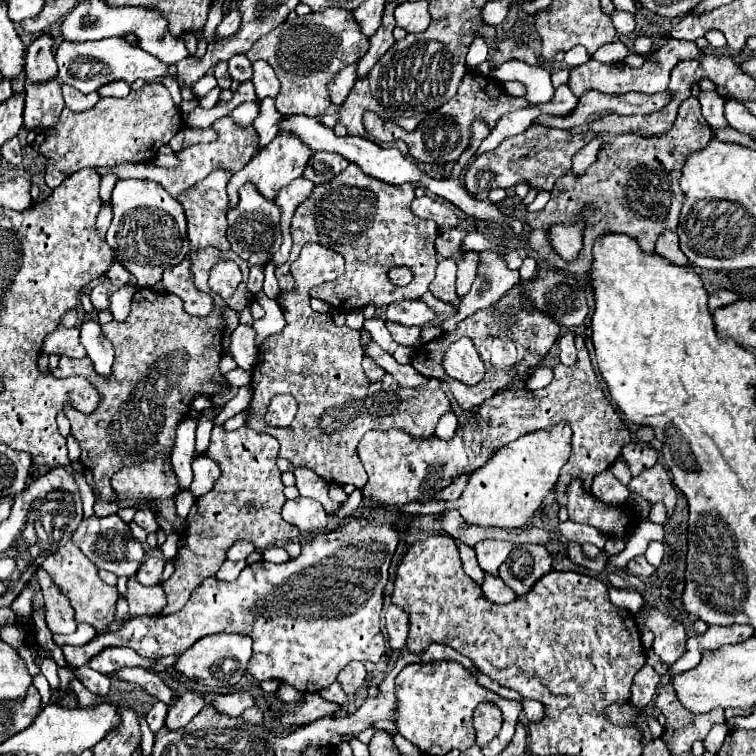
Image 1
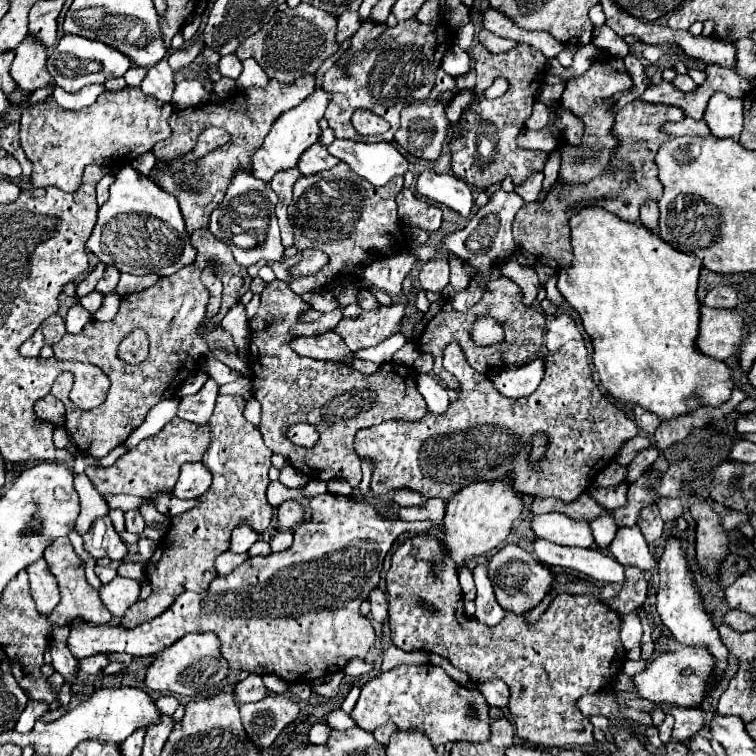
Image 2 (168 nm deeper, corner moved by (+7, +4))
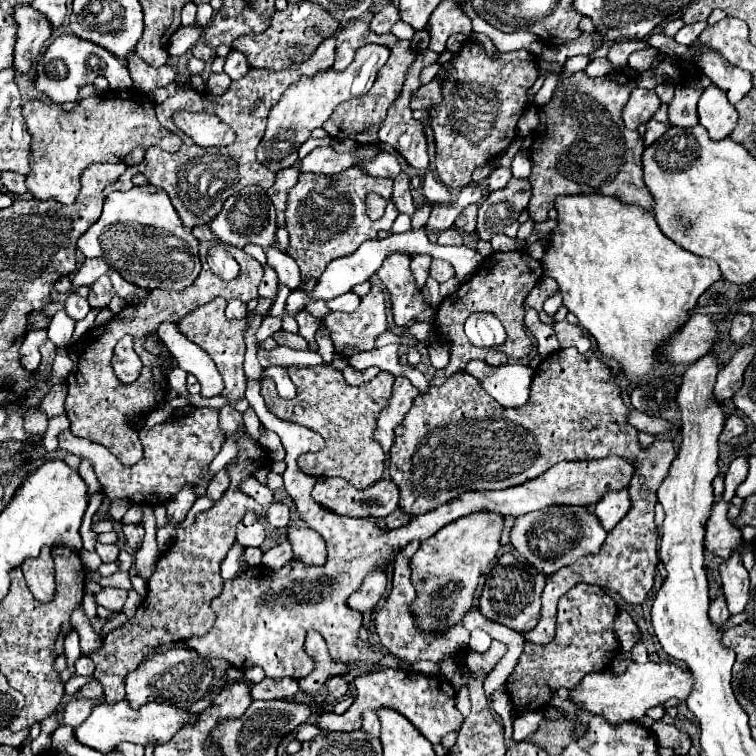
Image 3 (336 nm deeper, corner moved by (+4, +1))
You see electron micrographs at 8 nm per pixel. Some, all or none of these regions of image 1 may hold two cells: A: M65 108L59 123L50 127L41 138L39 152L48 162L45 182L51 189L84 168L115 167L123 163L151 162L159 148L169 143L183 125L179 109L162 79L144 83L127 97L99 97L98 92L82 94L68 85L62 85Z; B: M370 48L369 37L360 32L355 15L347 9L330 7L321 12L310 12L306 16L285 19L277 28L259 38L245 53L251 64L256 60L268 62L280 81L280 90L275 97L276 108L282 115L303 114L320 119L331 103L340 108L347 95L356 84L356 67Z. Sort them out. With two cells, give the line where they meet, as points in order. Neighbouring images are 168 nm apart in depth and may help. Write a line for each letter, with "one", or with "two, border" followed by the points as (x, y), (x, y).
A: two, border (100, 97), (91, 107), (83, 111), (72, 111), (65, 107)
B: two, border (356, 63), (348, 63), (330, 80), (327, 86), (331, 102)

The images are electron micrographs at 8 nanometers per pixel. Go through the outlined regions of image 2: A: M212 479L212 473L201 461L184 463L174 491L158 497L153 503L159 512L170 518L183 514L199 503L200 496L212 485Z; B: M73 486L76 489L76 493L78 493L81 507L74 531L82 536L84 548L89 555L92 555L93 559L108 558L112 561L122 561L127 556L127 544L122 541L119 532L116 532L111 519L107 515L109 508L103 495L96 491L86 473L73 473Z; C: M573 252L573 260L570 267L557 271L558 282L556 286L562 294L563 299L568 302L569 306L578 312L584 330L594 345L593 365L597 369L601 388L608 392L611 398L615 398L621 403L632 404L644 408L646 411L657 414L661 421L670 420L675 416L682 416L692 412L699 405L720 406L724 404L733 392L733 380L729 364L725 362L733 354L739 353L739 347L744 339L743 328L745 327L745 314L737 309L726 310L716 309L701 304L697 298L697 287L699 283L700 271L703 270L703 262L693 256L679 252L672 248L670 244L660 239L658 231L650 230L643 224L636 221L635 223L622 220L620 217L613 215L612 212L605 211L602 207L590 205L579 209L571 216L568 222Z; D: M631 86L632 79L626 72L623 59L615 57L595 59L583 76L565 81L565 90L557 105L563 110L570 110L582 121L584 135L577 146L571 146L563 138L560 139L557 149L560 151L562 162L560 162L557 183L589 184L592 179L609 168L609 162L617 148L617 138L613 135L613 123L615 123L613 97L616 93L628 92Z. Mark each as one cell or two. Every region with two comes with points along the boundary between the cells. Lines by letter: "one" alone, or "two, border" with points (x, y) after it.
A: two, border (171, 494), (182, 499), (199, 498)
B: two, border (107, 515), (98, 517), (83, 536)
C: two, border (702, 304), (699, 307), (695, 346), (705, 355), (724, 361)
D: one

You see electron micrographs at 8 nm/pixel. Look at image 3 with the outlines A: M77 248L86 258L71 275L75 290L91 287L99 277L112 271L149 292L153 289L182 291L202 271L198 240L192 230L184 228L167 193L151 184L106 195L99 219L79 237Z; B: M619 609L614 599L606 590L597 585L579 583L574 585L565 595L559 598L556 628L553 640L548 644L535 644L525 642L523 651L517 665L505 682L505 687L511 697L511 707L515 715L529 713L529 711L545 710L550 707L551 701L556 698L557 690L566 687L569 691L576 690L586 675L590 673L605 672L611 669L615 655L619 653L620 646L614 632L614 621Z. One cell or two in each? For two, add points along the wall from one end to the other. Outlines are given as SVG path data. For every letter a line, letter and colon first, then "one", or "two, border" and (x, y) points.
A: two, border (86, 258), (100, 258), (111, 270)
B: one

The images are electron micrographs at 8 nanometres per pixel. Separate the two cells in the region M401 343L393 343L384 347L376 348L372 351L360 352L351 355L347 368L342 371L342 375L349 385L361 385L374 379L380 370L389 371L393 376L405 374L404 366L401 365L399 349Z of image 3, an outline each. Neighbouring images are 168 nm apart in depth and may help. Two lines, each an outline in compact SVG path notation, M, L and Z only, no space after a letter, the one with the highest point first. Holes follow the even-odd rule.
M393 343L384 347L373 348L372 351L360 352L348 357L349 364L358 370L376 366L382 371L389 371L393 376L402 376L405 374L405 370L404 366L399 363L400 347L402 347L401 343Z
M348 366L342 371L345 381L353 386L367 383L370 379L374 379L378 373L380 373L380 369L376 366L367 367L367 369L362 370L355 369L353 366Z

